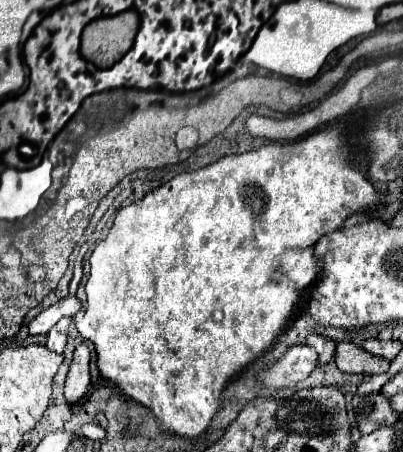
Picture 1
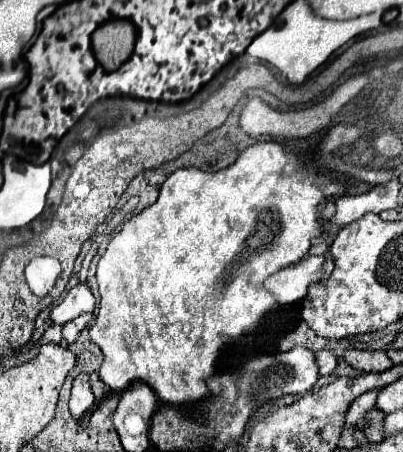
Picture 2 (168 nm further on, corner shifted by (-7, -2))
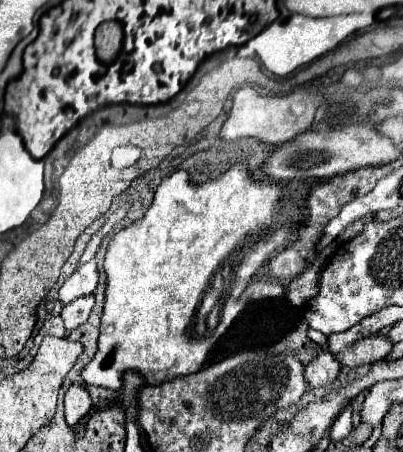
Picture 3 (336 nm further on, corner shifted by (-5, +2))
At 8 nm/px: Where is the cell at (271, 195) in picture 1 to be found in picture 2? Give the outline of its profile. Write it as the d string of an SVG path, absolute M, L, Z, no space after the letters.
M259 141L251 147L247 147L233 165L229 165L227 169L215 171L215 173L207 173L207 171L195 169L195 167L177 169L175 173L171 173L161 187L159 199L123 223L123 229L109 241L105 253L101 255L101 259L97 263L97 283L99 283L101 307L99 307L99 319L89 329L89 335L91 335L91 341L97 343L103 351L103 365L99 369L99 379L107 387L111 387L111 391L117 391L117 393L121 393L123 389L127 389L129 385L133 385L137 381L145 383L155 391L155 395L163 403L169 403L169 405L187 405L187 403L195 403L195 401L209 397L207 379L213 377L213 369L215 369L221 347L239 341L243 335L255 333L255 329L259 329L259 321L263 321L263 317L267 313L271 313L271 309L279 307L279 303L273 299L273 295L269 291L261 289L263 281L271 273L275 273L291 263L297 263L307 255L311 241L323 233L323 225L319 223L319 217L321 217L319 207L323 207L323 203L327 199L337 197L339 193L347 193L345 183L315 173L303 161L301 155L289 151L279 141Z

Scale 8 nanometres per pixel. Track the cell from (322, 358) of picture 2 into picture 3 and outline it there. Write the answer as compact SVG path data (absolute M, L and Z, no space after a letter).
M321 351L313 361L305 367L305 381L309 389L321 389L337 381L337 375L341 371L341 363L335 361L333 355L327 351Z

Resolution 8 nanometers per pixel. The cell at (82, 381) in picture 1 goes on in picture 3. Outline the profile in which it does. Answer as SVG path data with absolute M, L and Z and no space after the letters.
M71 385L65 393L65 419L67 425L75 425L91 411L91 397L83 385Z

